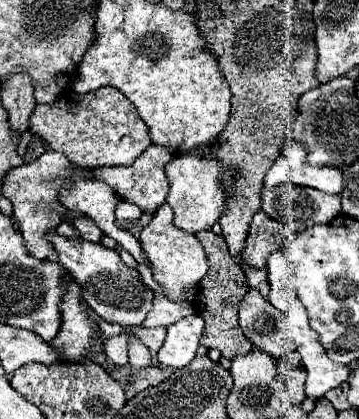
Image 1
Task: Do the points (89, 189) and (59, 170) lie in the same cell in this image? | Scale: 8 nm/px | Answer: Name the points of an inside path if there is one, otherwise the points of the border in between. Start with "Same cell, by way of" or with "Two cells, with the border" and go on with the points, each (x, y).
Two cells, with the border (70, 209), (65, 208), (64, 204), (61, 204), (60, 190), (62, 190), (62, 186), (65, 186), (65, 183), (75, 181), (75, 179), (86, 177)

